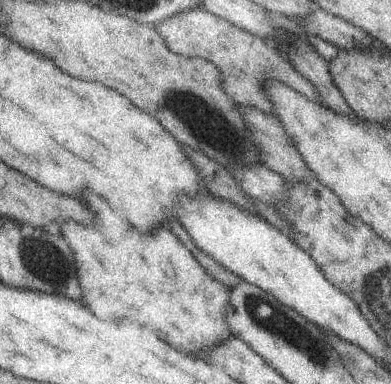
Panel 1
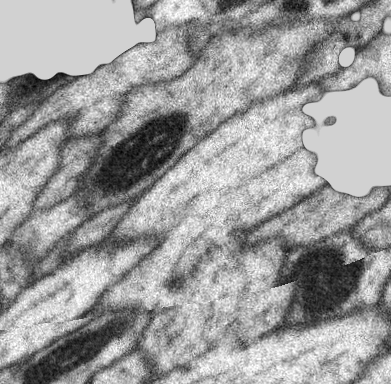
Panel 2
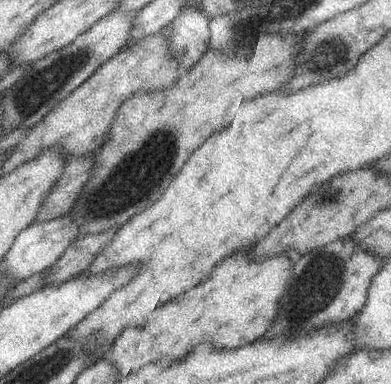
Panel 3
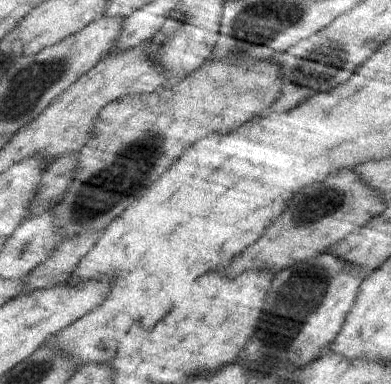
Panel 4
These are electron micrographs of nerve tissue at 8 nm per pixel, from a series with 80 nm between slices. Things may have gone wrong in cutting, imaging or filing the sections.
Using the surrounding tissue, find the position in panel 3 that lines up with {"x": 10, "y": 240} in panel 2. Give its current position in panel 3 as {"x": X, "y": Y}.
{"x": 17, "y": 249}

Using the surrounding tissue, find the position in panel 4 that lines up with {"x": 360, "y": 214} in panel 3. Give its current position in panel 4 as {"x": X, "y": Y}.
{"x": 356, "y": 220}

